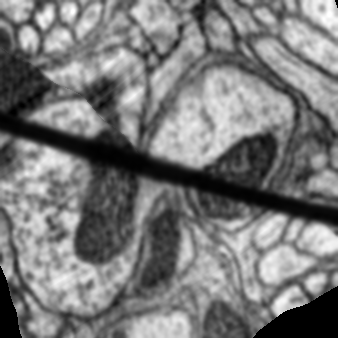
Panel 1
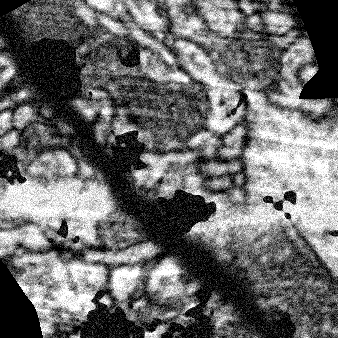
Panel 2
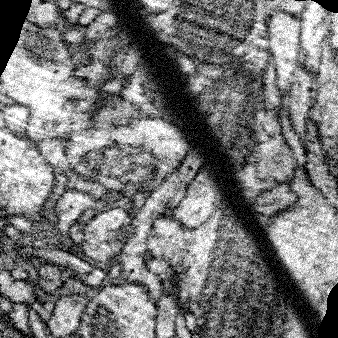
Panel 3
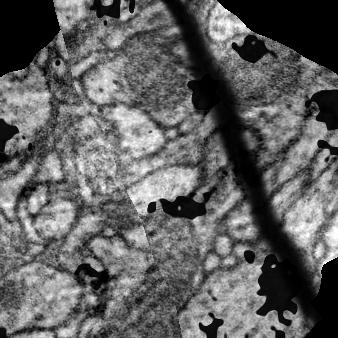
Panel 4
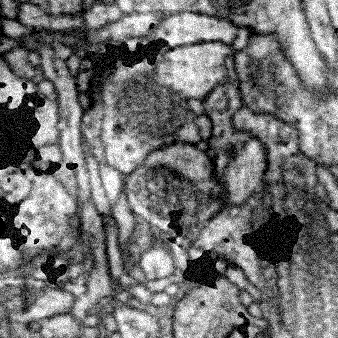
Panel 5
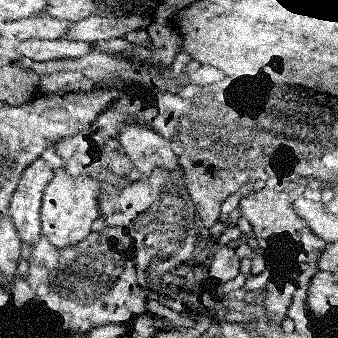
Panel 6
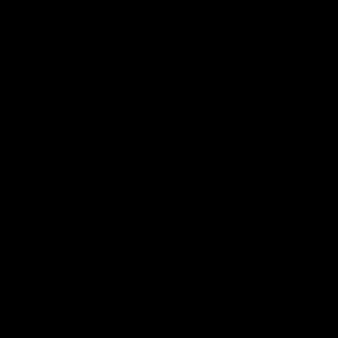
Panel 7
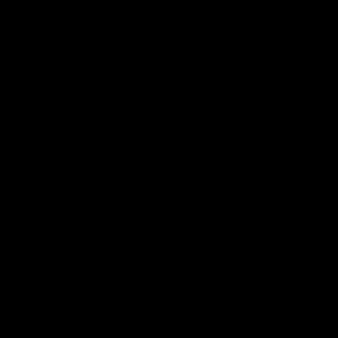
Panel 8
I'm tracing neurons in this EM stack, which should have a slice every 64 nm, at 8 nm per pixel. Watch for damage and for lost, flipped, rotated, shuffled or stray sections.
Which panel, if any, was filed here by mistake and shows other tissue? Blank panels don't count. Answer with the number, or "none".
1

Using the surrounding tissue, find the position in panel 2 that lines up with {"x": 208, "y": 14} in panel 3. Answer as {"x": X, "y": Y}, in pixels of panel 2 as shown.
{"x": 31, "y": 24}

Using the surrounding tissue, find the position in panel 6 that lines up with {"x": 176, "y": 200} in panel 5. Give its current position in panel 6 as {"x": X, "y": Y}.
{"x": 163, "y": 234}

